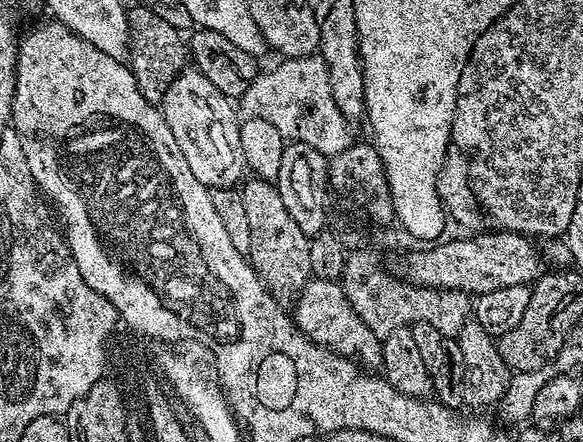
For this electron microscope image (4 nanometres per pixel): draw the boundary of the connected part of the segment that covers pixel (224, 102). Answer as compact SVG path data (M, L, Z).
M186 70L176 76L159 100L161 115L167 126L171 126L171 134L175 134L175 142L179 142L183 158L187 158L187 166L191 166L191 174L207 189L240 185L247 172L243 142L239 142L238 109L235 104L233 109L233 104L230 97L215 90L205 75L196 70Z

